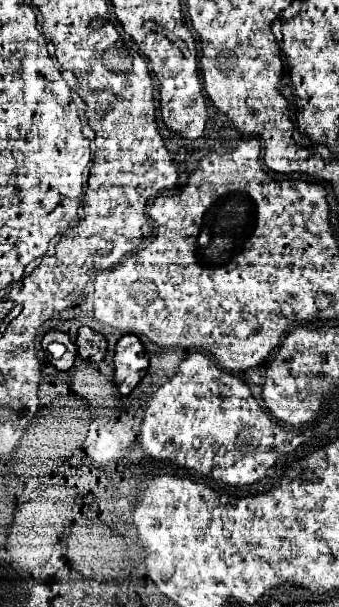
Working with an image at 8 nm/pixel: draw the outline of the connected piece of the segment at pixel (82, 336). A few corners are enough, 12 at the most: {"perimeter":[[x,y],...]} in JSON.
{"perimeter":[[81,327],[77,351],[87,361],[101,361],[107,341],[101,333]]}

